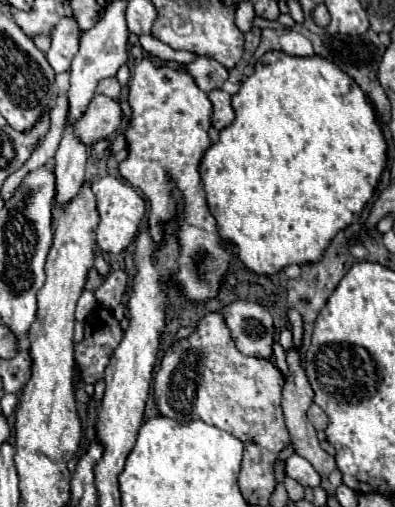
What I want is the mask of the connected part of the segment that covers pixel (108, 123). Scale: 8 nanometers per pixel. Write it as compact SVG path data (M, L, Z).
M96 94L88 106L88 112L78 120L76 134L84 144L94 144L102 138L108 138L114 130L120 128L122 110L120 104L108 96Z

